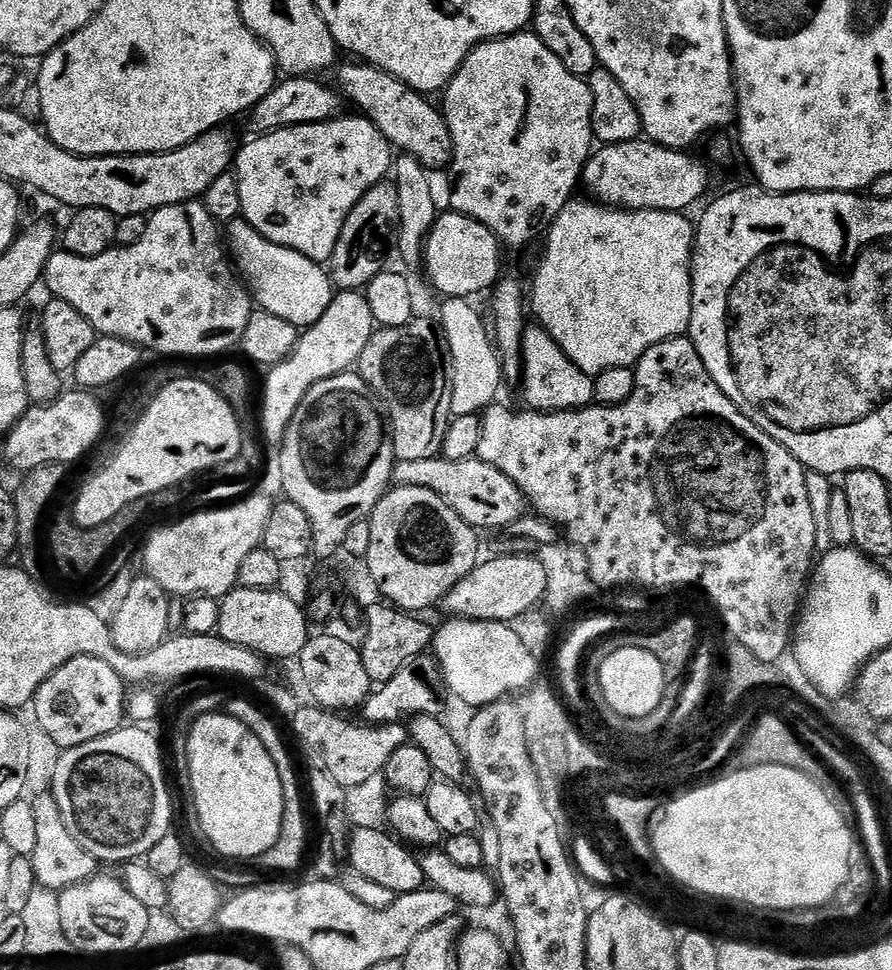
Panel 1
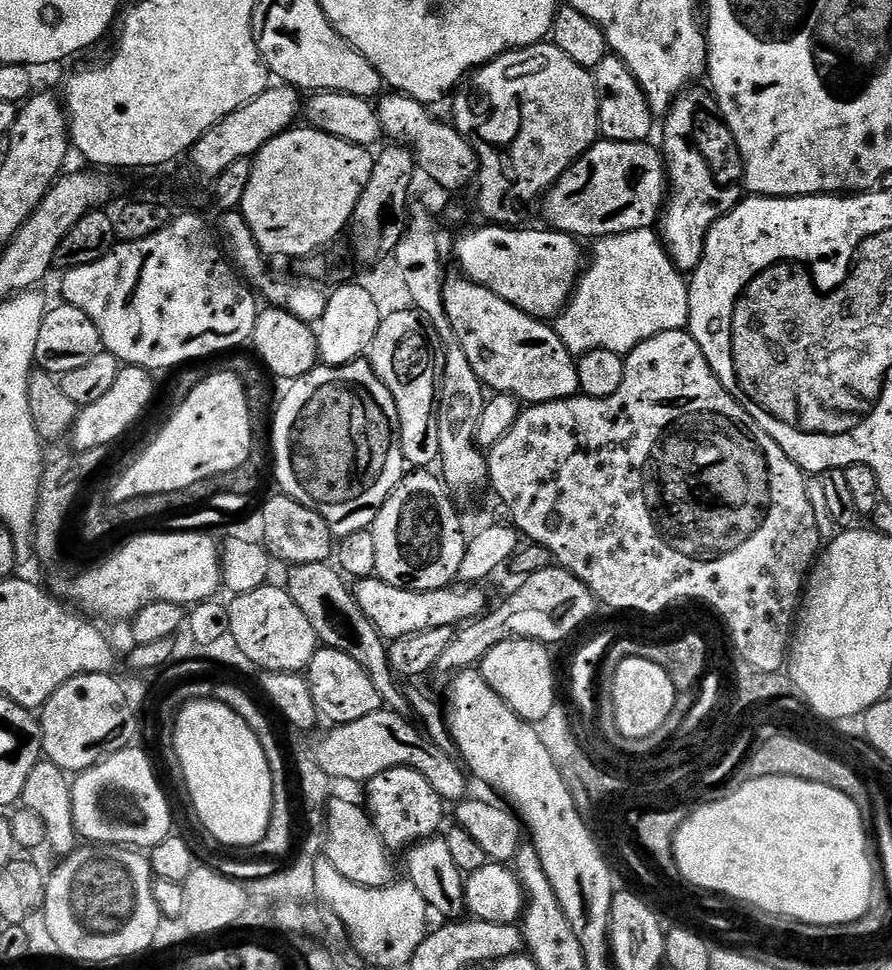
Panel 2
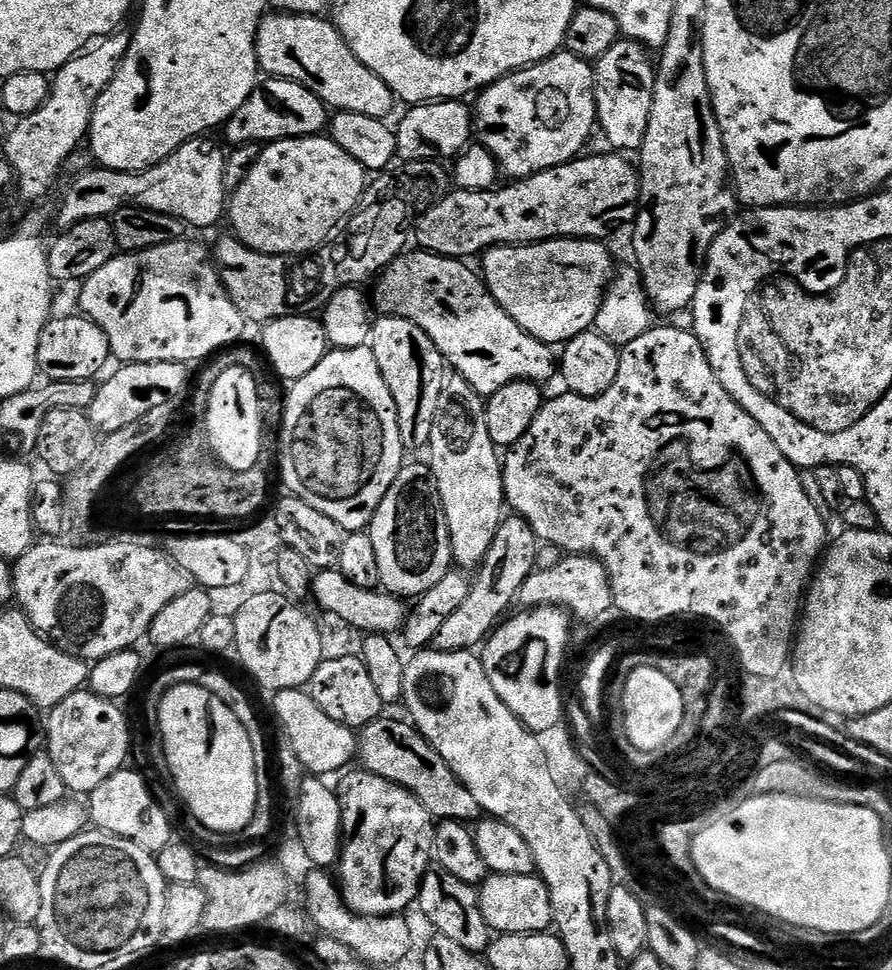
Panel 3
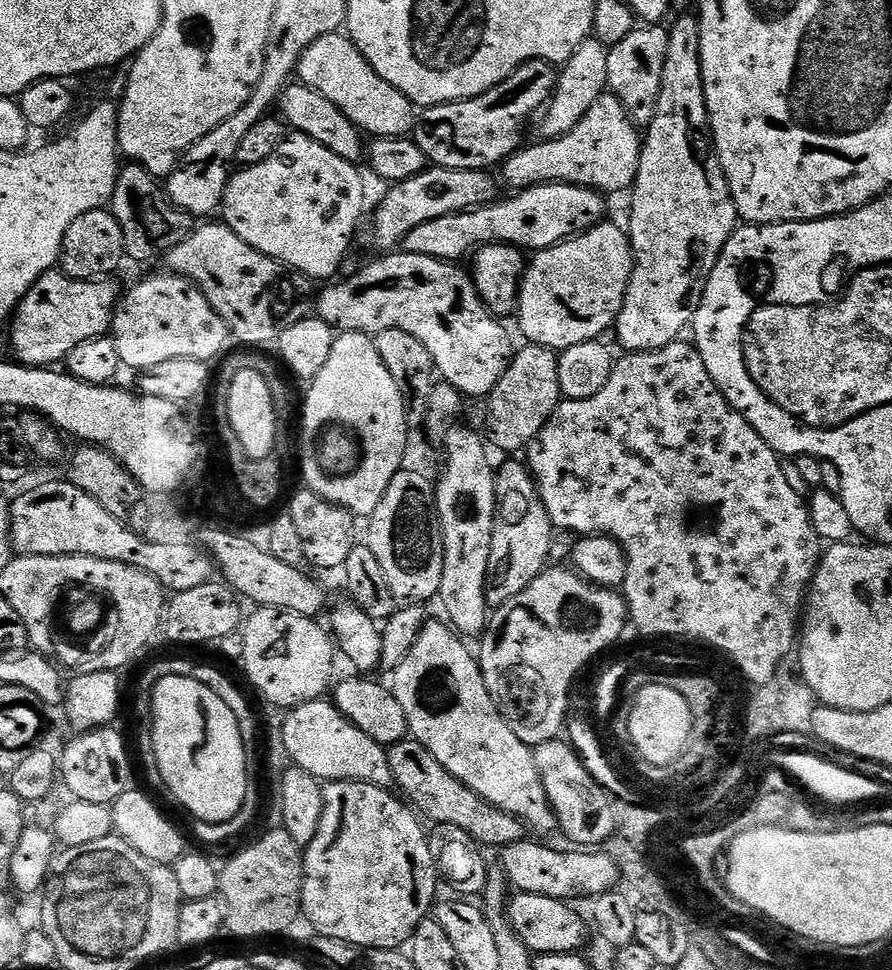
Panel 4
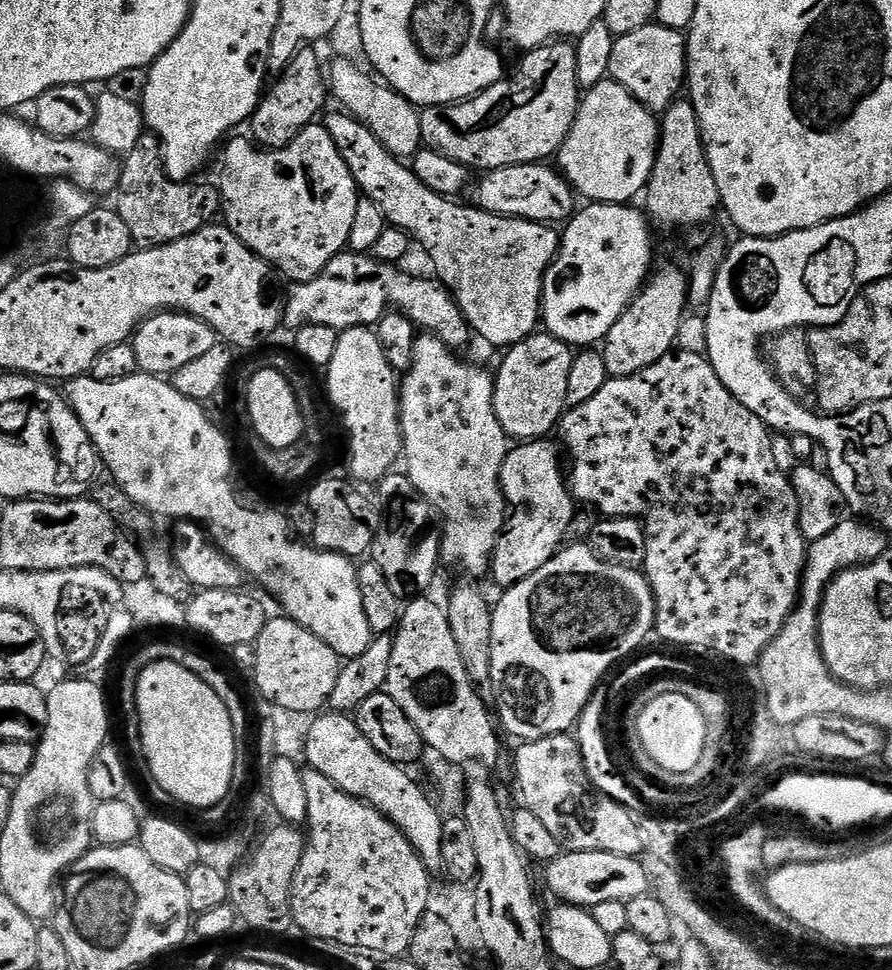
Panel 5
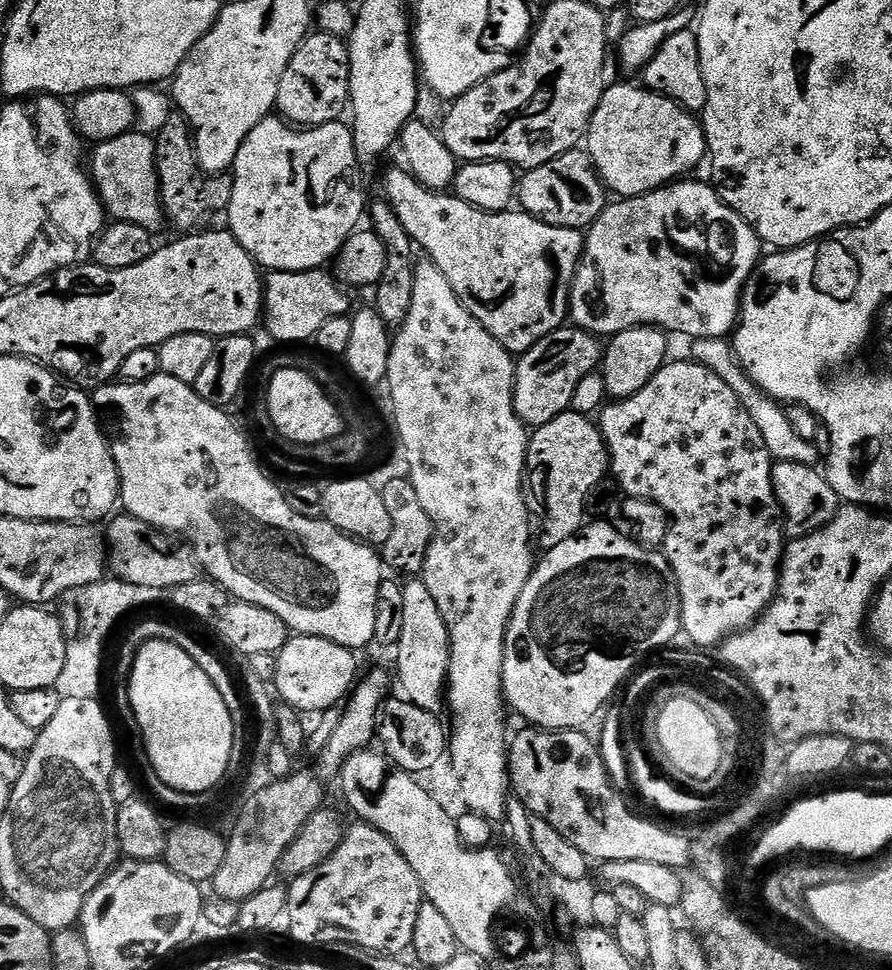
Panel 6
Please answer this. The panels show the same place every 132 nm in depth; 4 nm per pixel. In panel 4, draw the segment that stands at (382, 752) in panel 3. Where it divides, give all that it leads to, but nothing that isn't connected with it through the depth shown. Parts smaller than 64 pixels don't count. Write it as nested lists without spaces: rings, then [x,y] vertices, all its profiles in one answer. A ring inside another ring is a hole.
[[[405,738],[391,745],[388,748],[388,761],[395,783],[400,783],[399,791],[407,797],[411,807],[421,817],[429,816],[433,825],[462,826],[466,834],[473,836],[488,850],[503,850],[514,842],[525,839],[526,825],[523,820],[486,802],[486,798],[482,798],[461,780],[454,778],[454,774],[450,774],[450,770],[446,770],[442,762],[438,762],[438,758],[434,758],[434,754],[430,754],[430,750],[426,750],[426,746],[422,746],[417,740]]]

